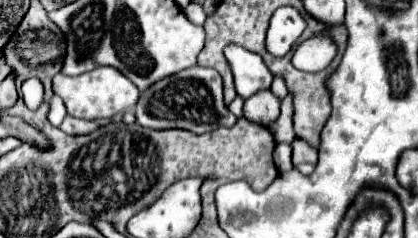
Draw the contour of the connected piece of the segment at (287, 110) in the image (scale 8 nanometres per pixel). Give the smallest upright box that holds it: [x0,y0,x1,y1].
[268,92,296,142]

